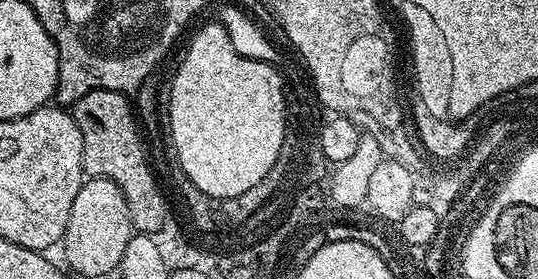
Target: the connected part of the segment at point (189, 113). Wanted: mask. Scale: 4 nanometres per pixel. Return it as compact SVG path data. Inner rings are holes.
M211 21L211 23L204 24L203 27L195 33L194 40L191 41L190 48L187 49L186 56L183 57L182 64L179 65L178 72L175 73L174 79L172 75L172 82L168 87L168 127L170 123L170 139L172 142L174 142L172 143L172 150L178 155L179 163L183 167L184 173L186 173L192 182L194 182L196 186L202 190L203 194L209 195L214 201L236 197L237 194L247 192L247 187L249 187L251 183L254 183L259 176L262 176L262 172L266 171L266 168L270 166L271 160L274 159L275 151L278 151L278 143L282 136L282 99L279 92L283 89L284 81L282 81L281 75L276 70L278 69L273 63L265 63L264 61L260 60L250 60L248 57L241 56L240 53L238 53L236 49L232 47L232 42L229 41L228 33L221 26L221 24L217 21Z

